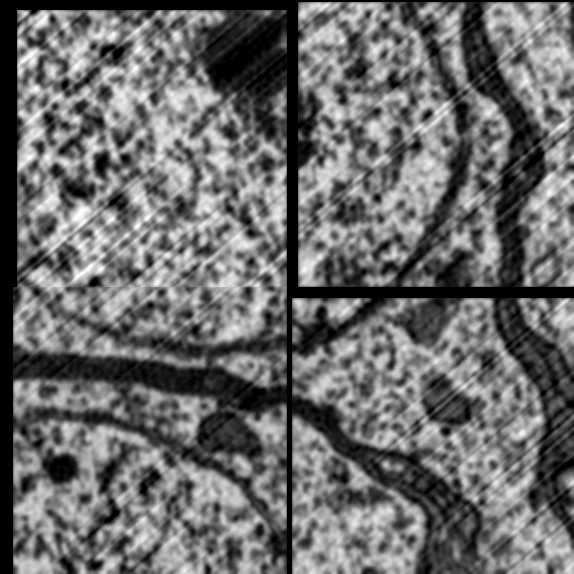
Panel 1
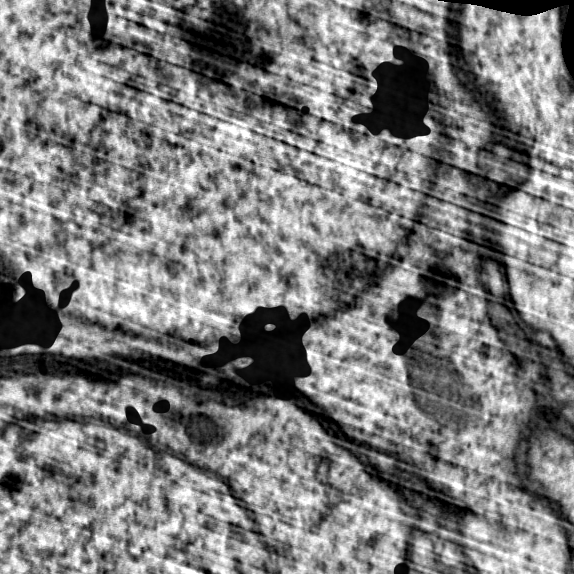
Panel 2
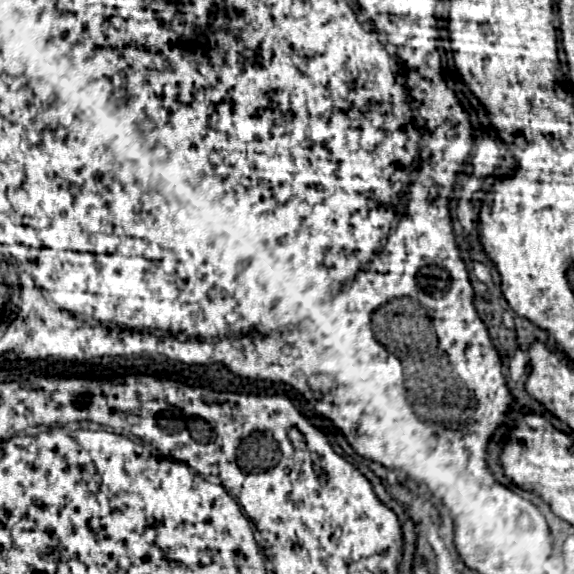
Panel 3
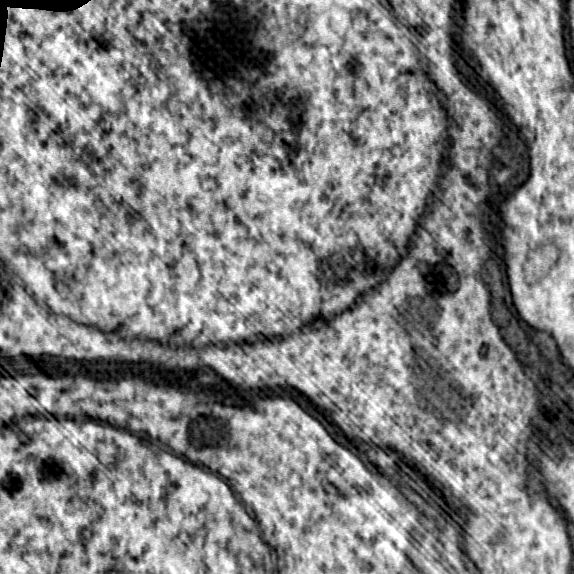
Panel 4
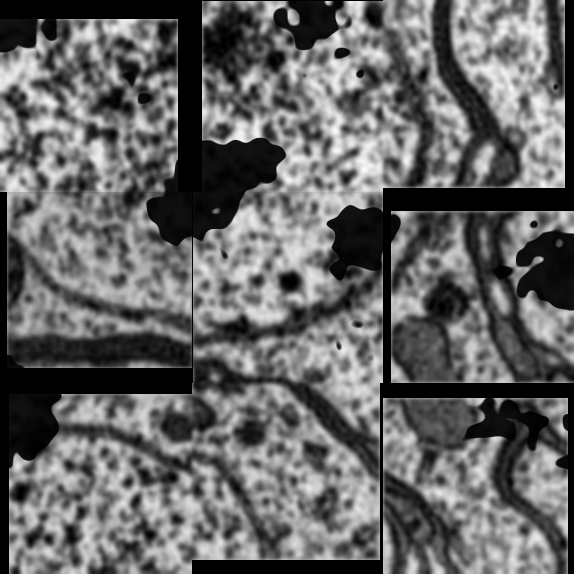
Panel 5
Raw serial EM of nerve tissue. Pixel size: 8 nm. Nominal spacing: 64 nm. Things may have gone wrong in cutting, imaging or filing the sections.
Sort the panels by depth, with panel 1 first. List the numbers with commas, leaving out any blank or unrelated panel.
1, 4, 2, 5, 3

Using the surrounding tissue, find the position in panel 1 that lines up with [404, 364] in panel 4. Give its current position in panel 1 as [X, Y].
[408, 374]

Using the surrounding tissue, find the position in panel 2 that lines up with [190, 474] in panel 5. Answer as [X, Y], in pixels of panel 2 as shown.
[181, 463]

